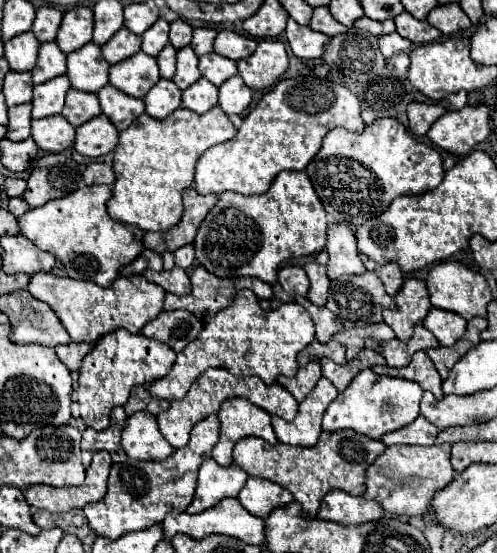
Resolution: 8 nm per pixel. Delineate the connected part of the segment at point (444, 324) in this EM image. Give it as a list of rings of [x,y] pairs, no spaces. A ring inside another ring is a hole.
[[[432,308],[424,318],[424,326],[438,338],[442,346],[452,346],[464,336],[466,320],[454,312]]]

